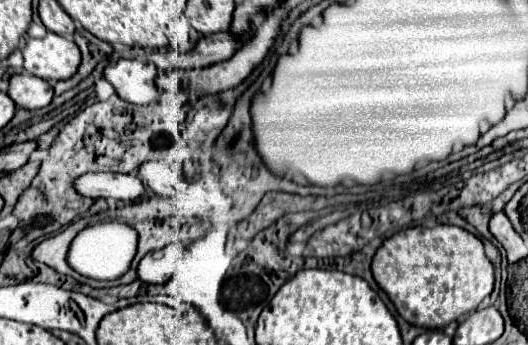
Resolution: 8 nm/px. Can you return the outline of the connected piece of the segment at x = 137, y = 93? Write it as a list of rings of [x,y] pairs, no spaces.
[[[119,60],[103,70],[103,78],[115,88],[115,94],[129,104],[151,104],[159,98],[153,80],[157,68],[141,60]]]

